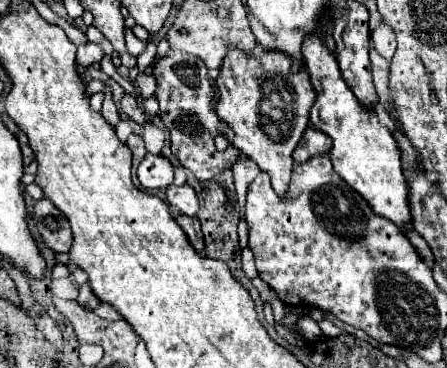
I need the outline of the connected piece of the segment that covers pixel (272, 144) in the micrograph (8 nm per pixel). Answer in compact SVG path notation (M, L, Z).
M228 47L220 75L216 77L218 117L234 131L234 145L254 159L262 171L270 173L278 195L284 195L288 189L290 169L294 165L292 151L308 127L308 111L314 101L306 67L292 71L292 63L294 59L282 51L262 51L258 59L238 47Z

